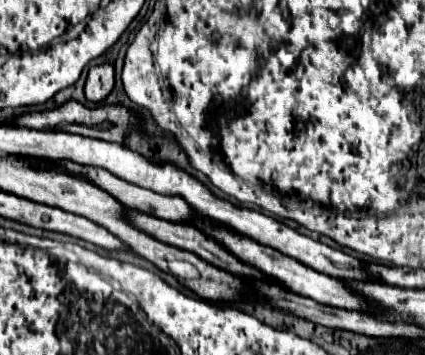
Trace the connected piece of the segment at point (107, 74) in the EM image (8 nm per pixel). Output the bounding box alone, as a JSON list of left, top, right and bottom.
[85,64,115,102]

